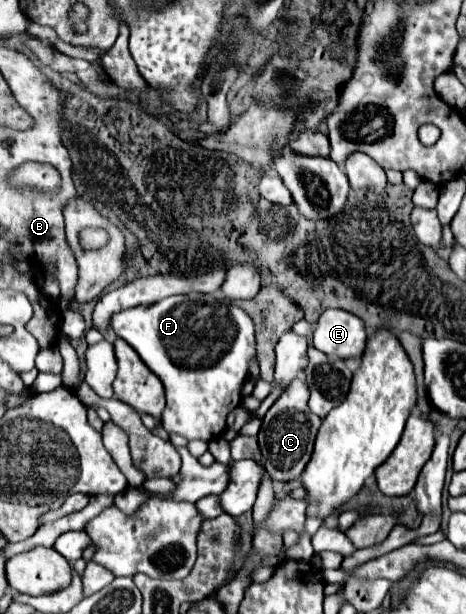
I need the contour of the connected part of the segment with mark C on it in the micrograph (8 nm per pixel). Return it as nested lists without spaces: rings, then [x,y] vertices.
[[[293,379],[289,383],[289,389],[281,393],[281,397],[271,405],[271,409],[263,417],[263,425],[259,431],[259,447],[263,453],[261,465],[267,469],[269,477],[275,481],[297,479],[311,459],[313,443],[315,443],[317,429],[321,425],[321,419],[309,411],[307,399],[309,399],[309,389],[305,381]]]

